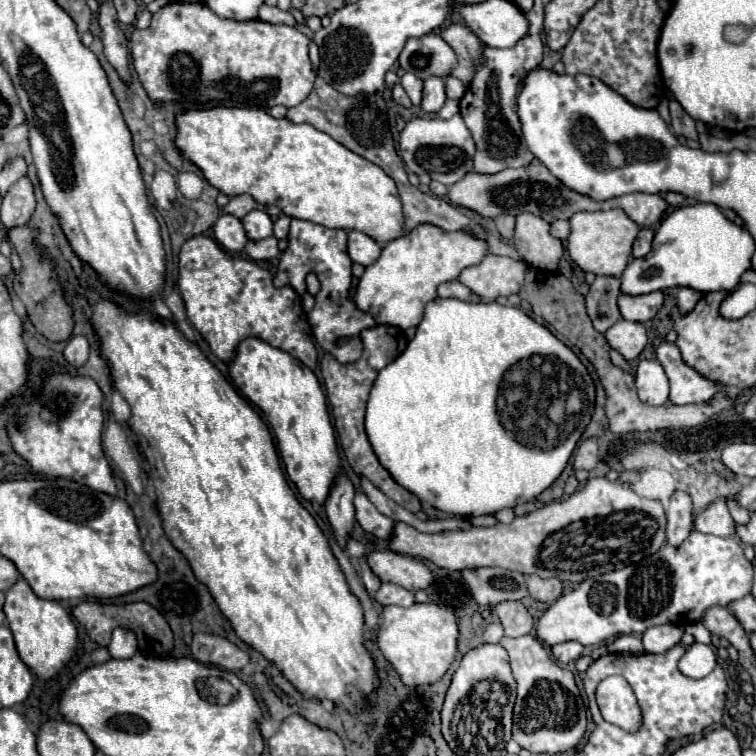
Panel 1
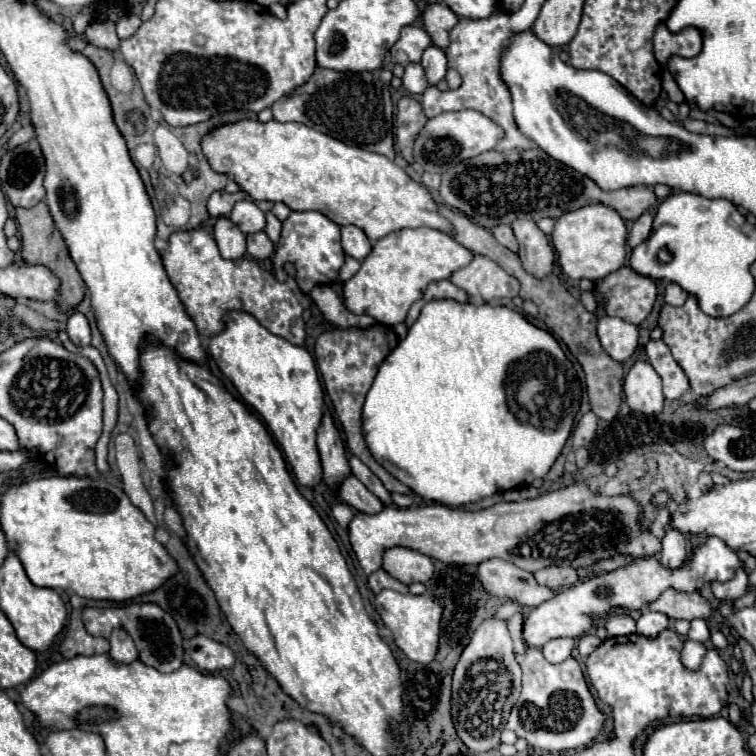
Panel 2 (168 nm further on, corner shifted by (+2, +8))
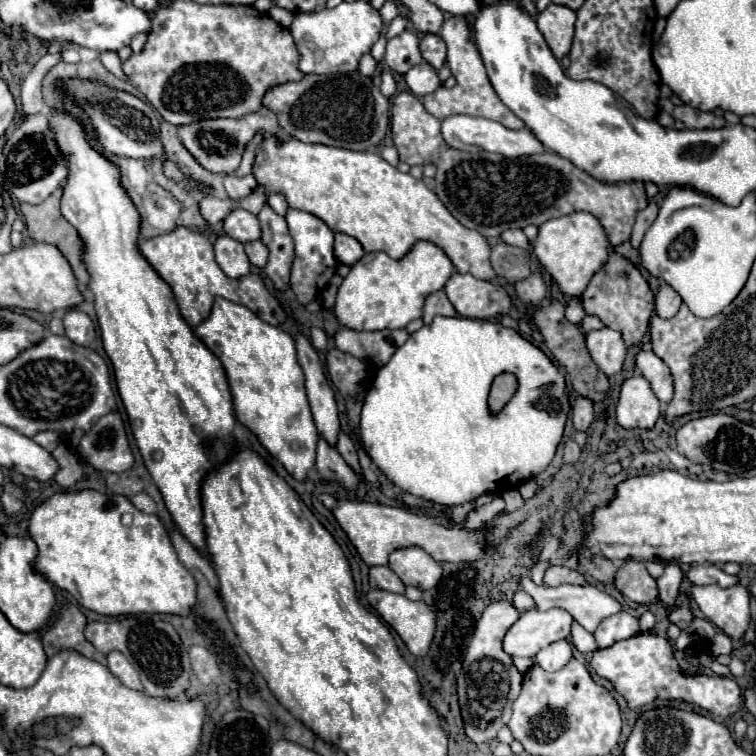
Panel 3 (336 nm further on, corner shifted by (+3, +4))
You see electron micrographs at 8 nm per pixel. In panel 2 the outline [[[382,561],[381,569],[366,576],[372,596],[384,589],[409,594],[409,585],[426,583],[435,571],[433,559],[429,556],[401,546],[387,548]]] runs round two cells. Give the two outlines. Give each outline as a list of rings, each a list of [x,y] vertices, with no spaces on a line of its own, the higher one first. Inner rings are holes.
[[[395,546],[387,548],[382,556],[381,569],[404,584],[426,583],[433,577],[433,559],[425,554]]]
[[[379,569],[377,572],[372,573],[372,575],[366,576],[366,581],[372,596],[377,595],[384,589],[395,590],[395,592],[400,592],[400,594],[409,594],[409,585],[396,580],[396,578],[390,576],[383,569]]]

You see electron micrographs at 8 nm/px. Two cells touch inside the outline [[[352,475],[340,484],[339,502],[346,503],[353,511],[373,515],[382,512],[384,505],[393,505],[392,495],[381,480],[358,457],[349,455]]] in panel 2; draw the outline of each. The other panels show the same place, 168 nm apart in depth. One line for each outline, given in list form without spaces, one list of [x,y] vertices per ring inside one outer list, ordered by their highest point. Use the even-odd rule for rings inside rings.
[[[349,455],[349,466],[352,475],[356,476],[384,505],[393,505],[391,493],[386,490],[384,484],[371,472],[370,468],[367,468],[366,464],[363,464],[358,457]]]
[[[350,475],[342,481],[337,493],[339,502],[348,504],[357,513],[363,512],[364,514],[373,515],[382,512],[384,508],[383,502],[374,496],[354,475]]]

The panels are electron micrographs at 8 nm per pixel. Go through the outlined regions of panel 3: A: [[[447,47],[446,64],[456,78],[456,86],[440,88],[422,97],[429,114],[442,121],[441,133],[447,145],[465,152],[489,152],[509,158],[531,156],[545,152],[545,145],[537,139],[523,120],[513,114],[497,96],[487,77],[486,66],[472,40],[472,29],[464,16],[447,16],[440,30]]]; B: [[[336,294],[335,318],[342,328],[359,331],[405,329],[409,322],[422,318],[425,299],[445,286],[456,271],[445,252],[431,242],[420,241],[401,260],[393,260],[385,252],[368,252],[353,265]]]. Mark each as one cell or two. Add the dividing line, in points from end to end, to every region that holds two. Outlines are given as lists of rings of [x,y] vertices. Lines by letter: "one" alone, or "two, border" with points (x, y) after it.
A: two, border (442, 121), (449, 115), (467, 113), (469, 115), (494, 119), (510, 129), (525, 127)
B: one

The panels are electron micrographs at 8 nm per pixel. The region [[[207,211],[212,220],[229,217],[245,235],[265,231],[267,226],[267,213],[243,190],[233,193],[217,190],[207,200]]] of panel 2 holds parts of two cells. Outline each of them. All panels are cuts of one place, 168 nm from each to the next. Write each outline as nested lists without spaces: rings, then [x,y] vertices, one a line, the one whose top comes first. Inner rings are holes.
[[[224,189],[217,190],[207,200],[207,211],[210,213],[212,220],[222,216],[229,217],[236,203],[248,199],[251,199],[251,196],[243,192],[243,190],[238,190],[238,192],[233,193],[226,192]]]
[[[253,199],[236,203],[229,218],[245,235],[265,231],[267,226],[267,213],[258,208]]]

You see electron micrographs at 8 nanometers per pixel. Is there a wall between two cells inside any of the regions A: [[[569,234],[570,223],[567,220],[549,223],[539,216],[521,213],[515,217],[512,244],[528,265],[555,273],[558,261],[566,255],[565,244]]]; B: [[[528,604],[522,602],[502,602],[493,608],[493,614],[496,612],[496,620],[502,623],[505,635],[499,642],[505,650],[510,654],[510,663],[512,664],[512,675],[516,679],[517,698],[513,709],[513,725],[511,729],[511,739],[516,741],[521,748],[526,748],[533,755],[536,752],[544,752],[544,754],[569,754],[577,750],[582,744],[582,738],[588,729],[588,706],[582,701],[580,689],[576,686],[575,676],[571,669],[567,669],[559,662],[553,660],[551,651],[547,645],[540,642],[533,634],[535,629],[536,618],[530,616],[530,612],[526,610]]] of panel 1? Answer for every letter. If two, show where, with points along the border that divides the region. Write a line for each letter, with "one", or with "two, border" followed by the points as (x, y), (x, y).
A: two, border (550, 223), (549, 231), (564, 244)
B: two, border (532, 633), (518, 636), (504, 635)

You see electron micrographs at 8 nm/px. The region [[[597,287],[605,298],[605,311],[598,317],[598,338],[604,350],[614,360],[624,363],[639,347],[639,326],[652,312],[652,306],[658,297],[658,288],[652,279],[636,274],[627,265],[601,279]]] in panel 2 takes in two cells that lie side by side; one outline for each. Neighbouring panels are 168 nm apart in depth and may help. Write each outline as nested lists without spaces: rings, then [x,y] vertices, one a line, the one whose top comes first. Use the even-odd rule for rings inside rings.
[[[627,265],[601,279],[598,291],[605,298],[607,316],[622,318],[641,325],[652,312],[658,297],[656,283],[647,276],[640,276]]]
[[[599,314],[597,333],[604,350],[617,362],[624,363],[639,347],[639,325],[622,318]]]

